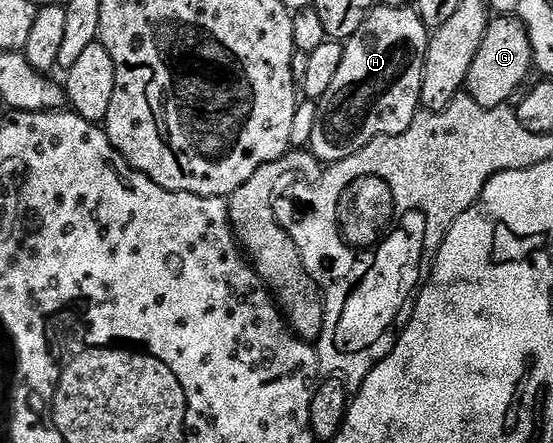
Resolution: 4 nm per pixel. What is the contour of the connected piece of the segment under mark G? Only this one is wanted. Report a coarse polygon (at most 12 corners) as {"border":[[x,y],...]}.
{"border":[[492,16],[466,96],[507,105],[533,73],[527,29]]}

